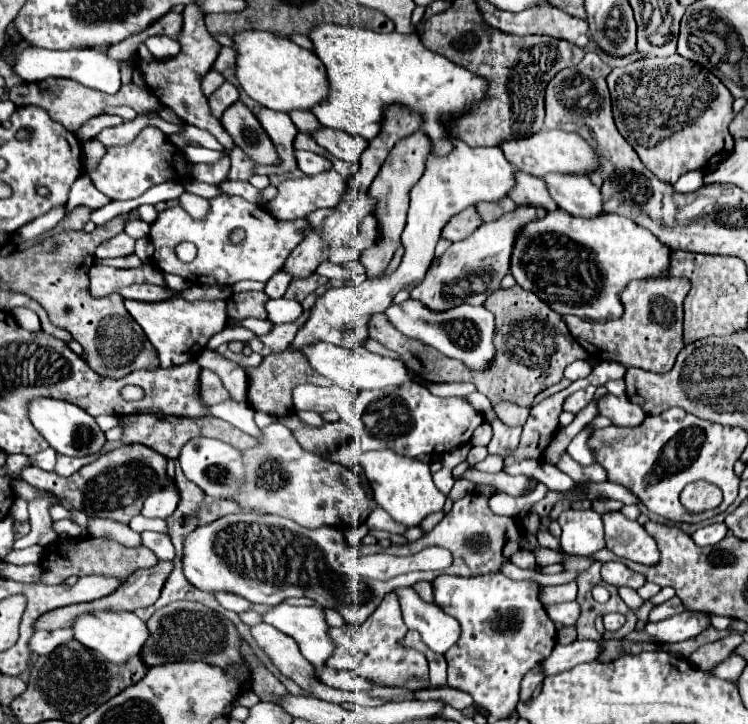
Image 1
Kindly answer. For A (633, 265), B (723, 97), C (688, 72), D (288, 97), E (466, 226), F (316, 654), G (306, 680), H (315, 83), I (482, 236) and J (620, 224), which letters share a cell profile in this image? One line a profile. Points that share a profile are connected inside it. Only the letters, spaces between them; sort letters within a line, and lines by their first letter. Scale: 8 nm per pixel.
A J
B C
D H
E
F
G
I

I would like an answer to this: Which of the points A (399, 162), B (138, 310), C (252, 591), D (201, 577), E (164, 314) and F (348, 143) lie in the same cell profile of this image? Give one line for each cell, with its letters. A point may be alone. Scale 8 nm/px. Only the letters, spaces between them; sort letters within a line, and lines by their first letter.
A
B E
C D
F

